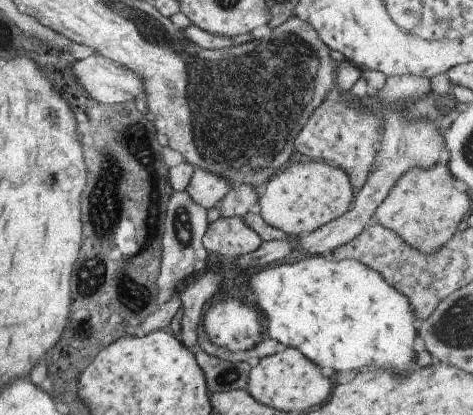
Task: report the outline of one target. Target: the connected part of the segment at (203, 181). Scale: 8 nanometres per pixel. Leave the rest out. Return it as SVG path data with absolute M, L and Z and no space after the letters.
M196 169L191 174L185 193L205 211L217 206L219 200L232 188L231 183L219 176Z

